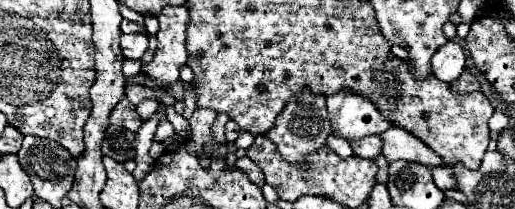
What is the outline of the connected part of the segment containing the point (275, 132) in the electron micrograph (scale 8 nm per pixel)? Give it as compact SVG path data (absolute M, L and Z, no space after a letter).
M302 87L282 109L282 113L276 117L274 127L266 133L266 137L272 139L272 143L276 143L280 155L294 163L294 165L304 165L306 157L316 151L318 147L322 147L328 139L328 135L332 133L332 125L328 119L328 111L326 111L326 99L324 95L314 95L308 87Z

